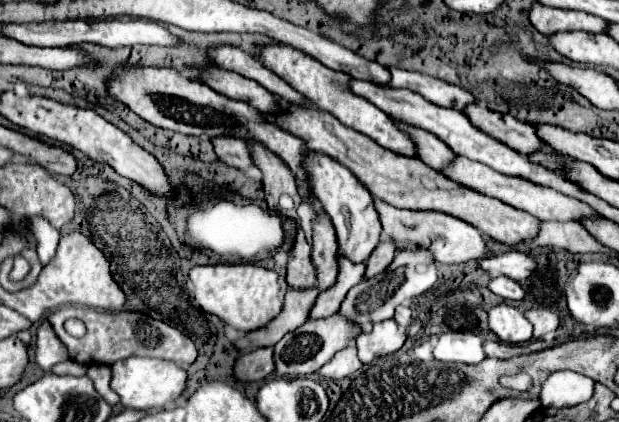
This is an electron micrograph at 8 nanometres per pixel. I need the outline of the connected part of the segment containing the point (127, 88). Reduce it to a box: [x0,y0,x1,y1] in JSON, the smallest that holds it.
[108,66,314,200]

